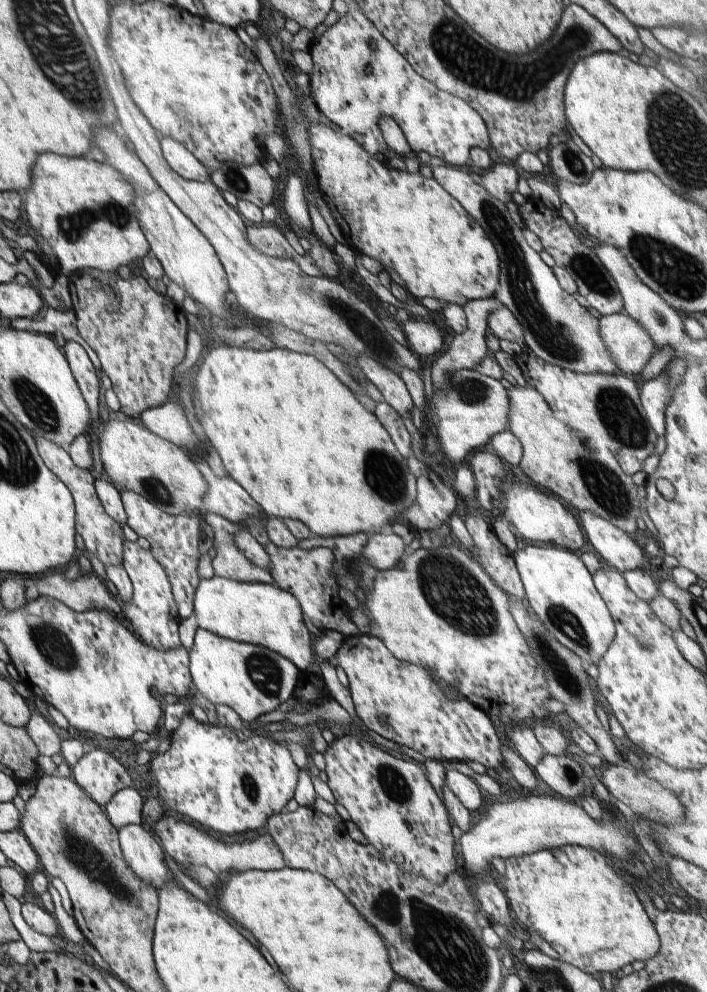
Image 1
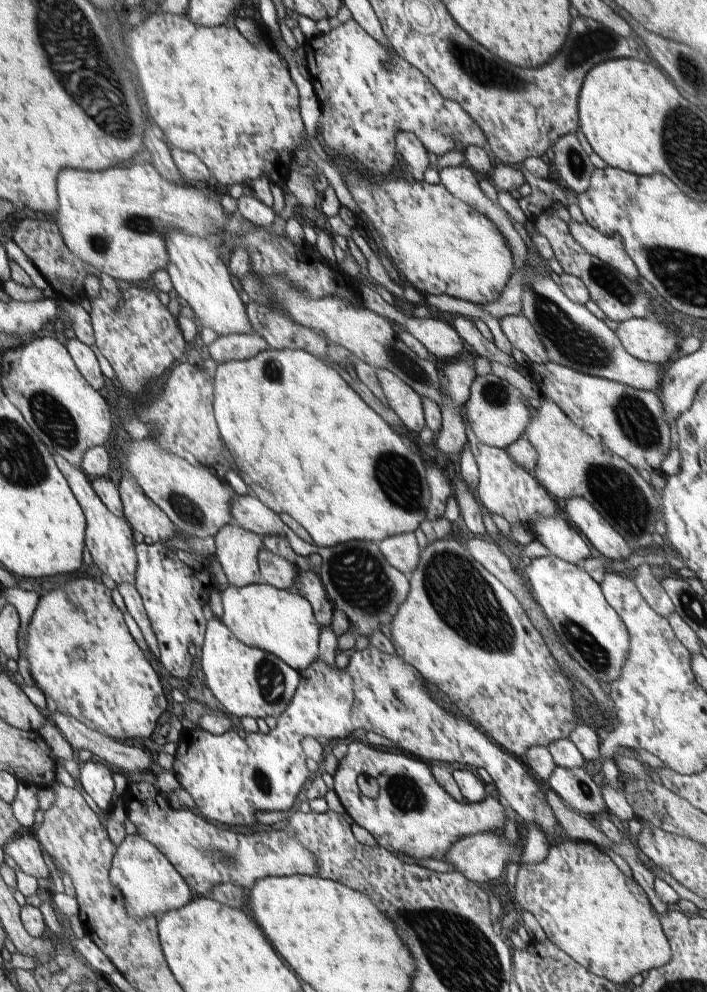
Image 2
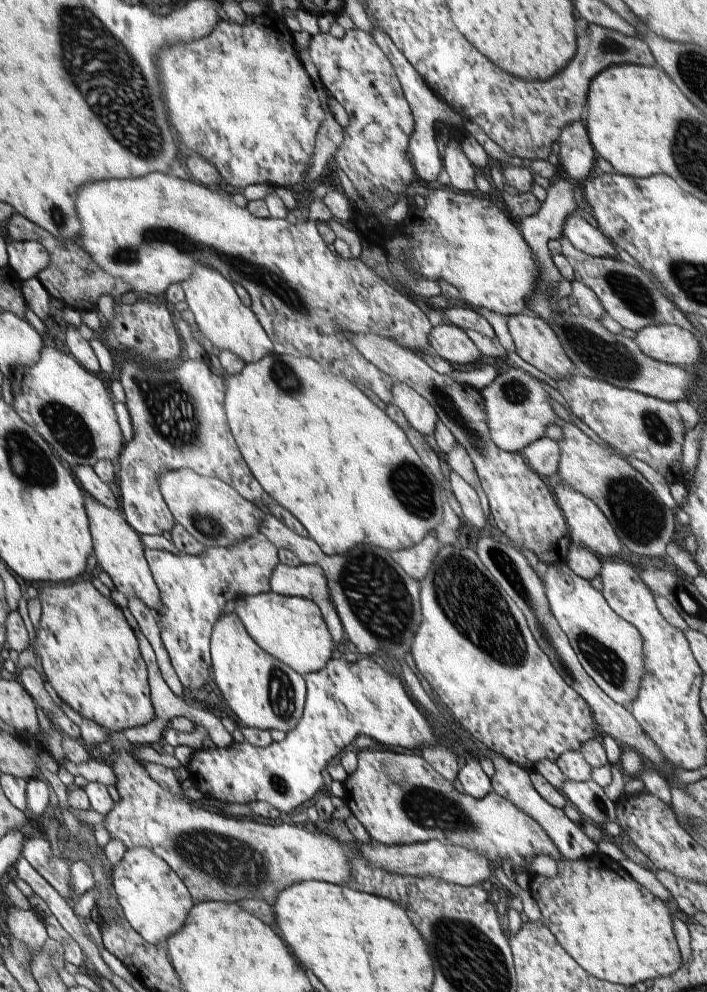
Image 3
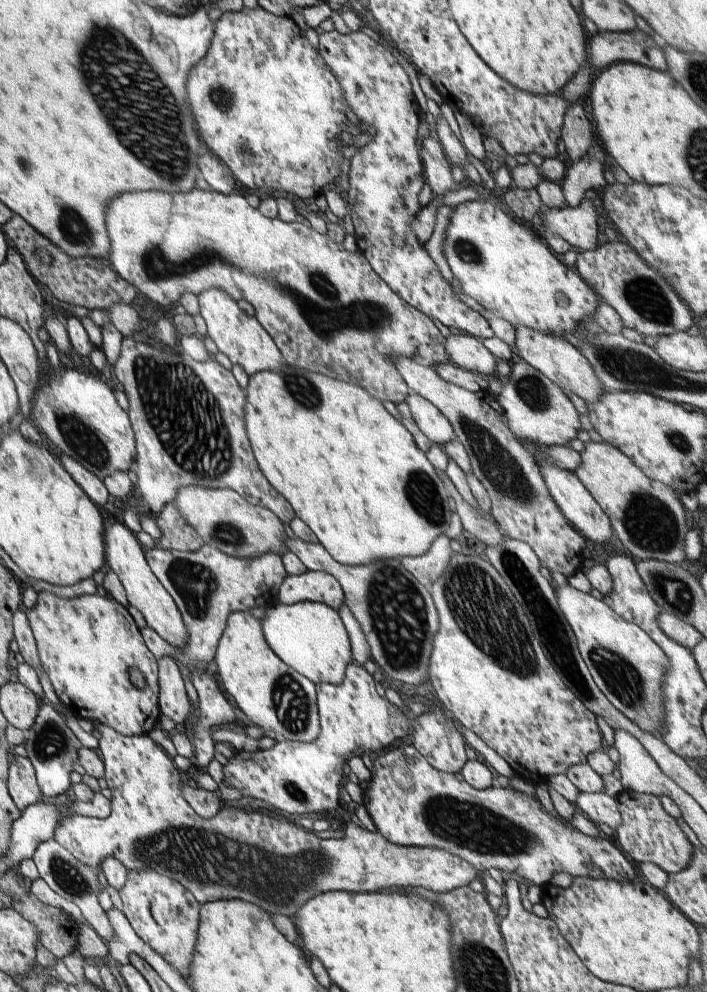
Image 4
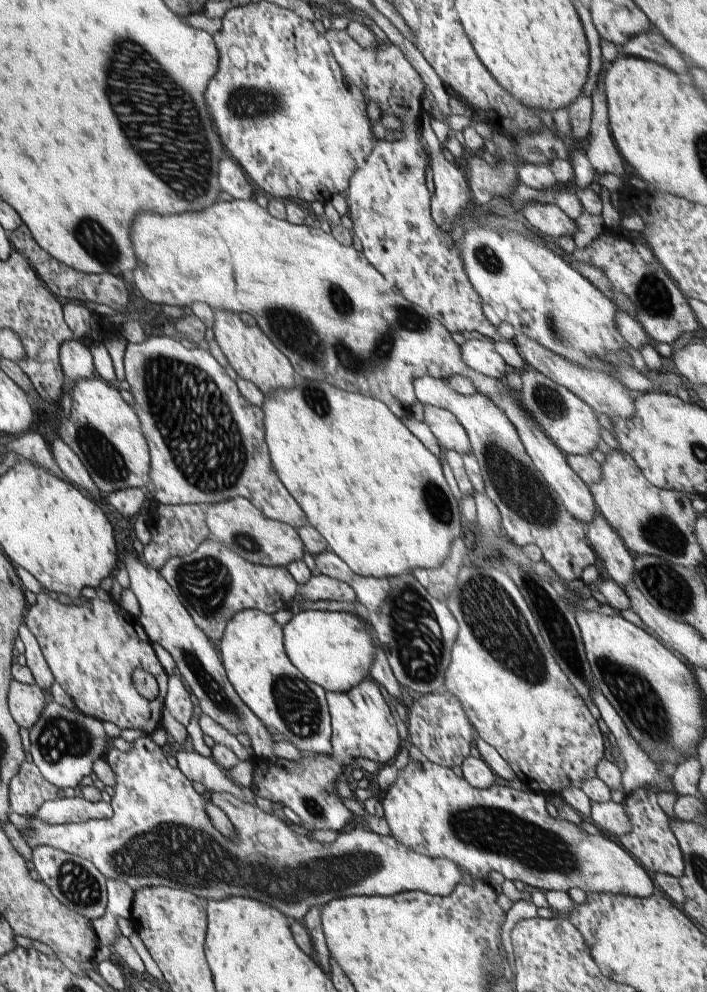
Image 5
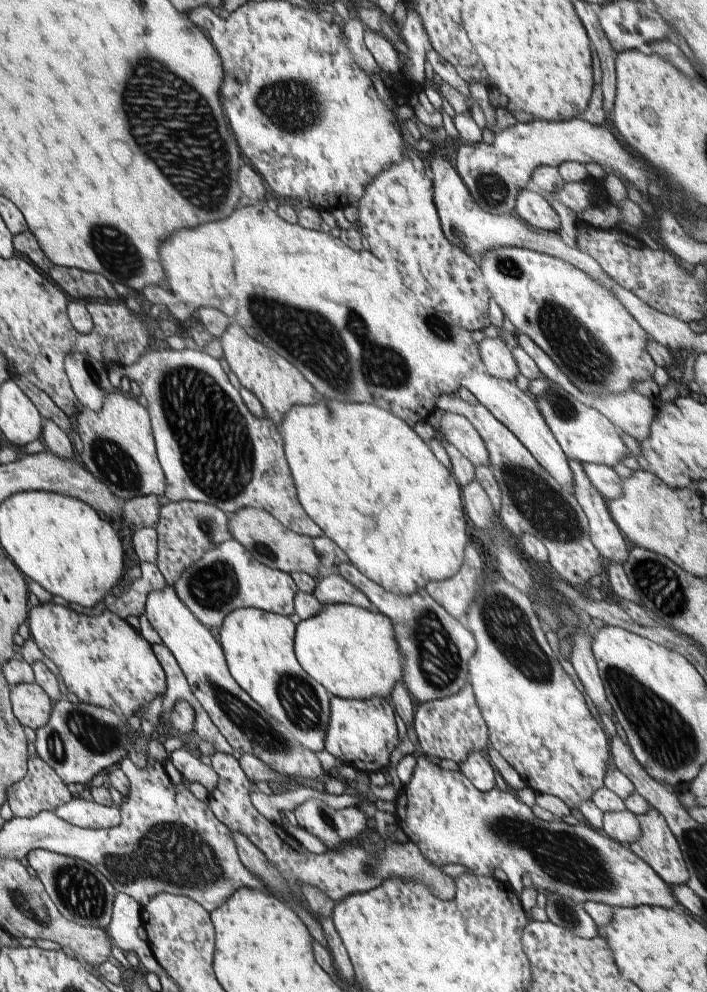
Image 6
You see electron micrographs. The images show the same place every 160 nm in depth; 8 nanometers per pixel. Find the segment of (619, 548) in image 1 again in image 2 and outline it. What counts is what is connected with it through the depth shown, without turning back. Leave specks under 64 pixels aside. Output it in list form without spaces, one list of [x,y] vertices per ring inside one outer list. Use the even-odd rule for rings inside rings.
[[[570,497],[565,503],[570,522],[578,528],[582,536],[586,534],[590,544],[598,549],[606,560],[626,560],[634,552],[626,539],[595,509],[595,505],[582,497]]]

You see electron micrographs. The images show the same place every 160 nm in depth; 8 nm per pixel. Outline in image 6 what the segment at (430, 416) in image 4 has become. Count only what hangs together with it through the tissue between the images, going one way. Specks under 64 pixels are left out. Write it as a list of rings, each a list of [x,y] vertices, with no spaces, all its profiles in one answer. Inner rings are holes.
[[[447,412],[443,416],[437,432],[456,446],[475,467],[489,466],[489,452],[485,440],[465,416]]]

